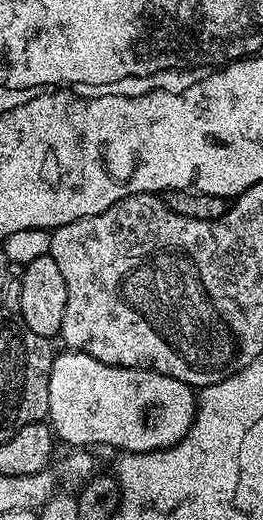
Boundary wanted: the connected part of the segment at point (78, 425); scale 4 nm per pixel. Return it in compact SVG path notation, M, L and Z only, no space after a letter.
M62 350L57 353L54 357L54 361L52 362L52 370L50 371L50 381L48 382L48 406L50 407L50 415L48 417L48 423L57 439L59 441L62 440L66 444L74 444L70 445L73 446L75 449L82 450L85 449L87 446L94 446L90 444L103 444L106 448L122 448L118 449L121 450L123 453L127 452L155 452L156 450L164 450L165 448L170 448L176 442L180 442L186 435L188 434L188 430L192 426L192 422L194 421L194 414L198 410L198 402L196 399L196 392L195 389L191 388L189 384L185 384L184 382L180 382L176 378L172 378L171 376L165 376L164 374L160 374L159 372L152 372L149 368L121 368L120 366L112 366L111 364L105 364L104 362L100 362L96 358L92 358L88 354L84 354L83 352L75 352L73 350Z

